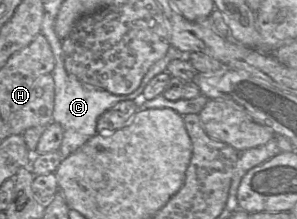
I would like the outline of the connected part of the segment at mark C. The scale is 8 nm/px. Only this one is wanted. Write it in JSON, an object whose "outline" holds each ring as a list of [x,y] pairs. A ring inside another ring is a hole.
{"outline":[[[170,47],[167,54],[149,69],[144,76],[140,87],[133,93],[127,95],[114,95],[105,90],[83,85],[67,72],[65,64],[60,64],[60,57],[55,55],[54,57],[55,68],[52,72],[55,83],[53,123],[58,123],[63,128],[63,138],[58,151],[63,158],[66,158],[85,144],[91,137],[97,134],[97,121],[103,113],[122,101],[131,100],[140,102],[141,94],[148,83],[155,76],[166,72],[171,61],[184,56],[181,55],[179,50],[176,50],[174,47]]]}

